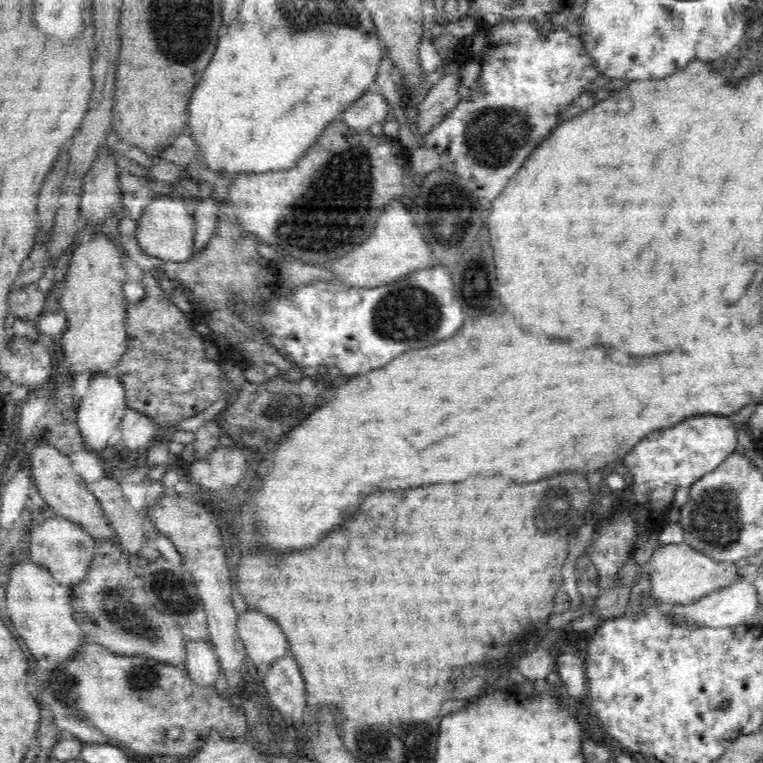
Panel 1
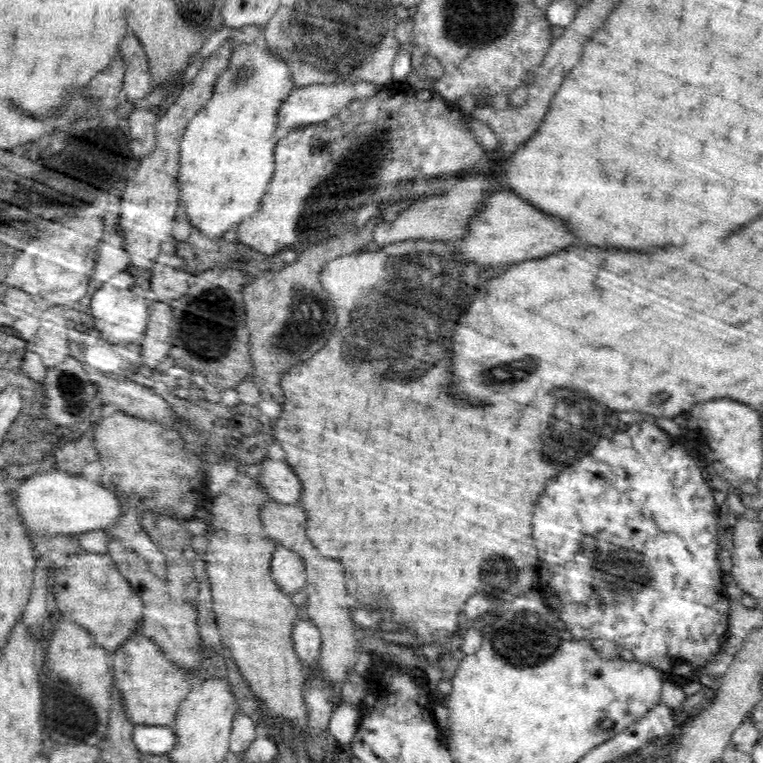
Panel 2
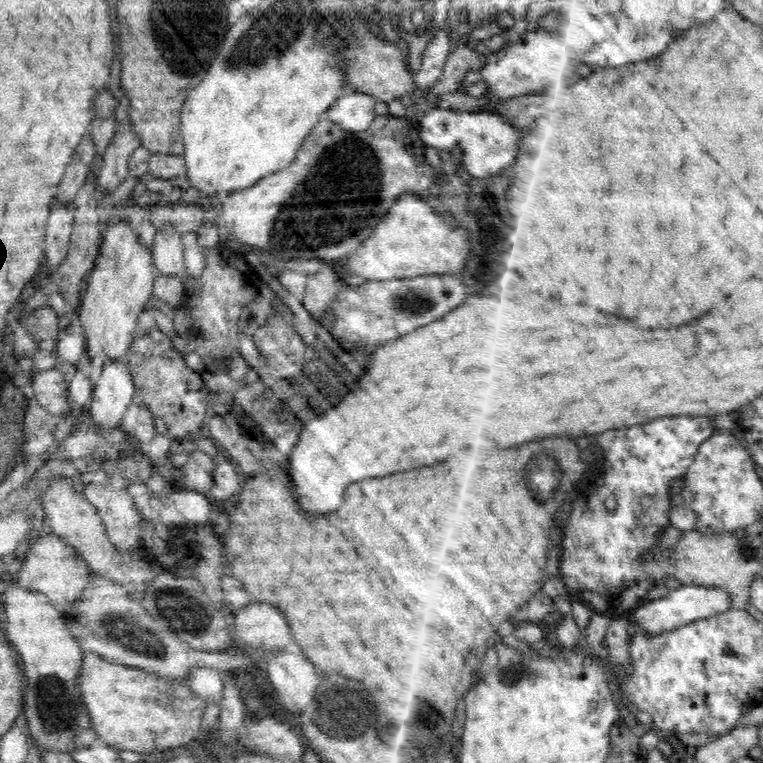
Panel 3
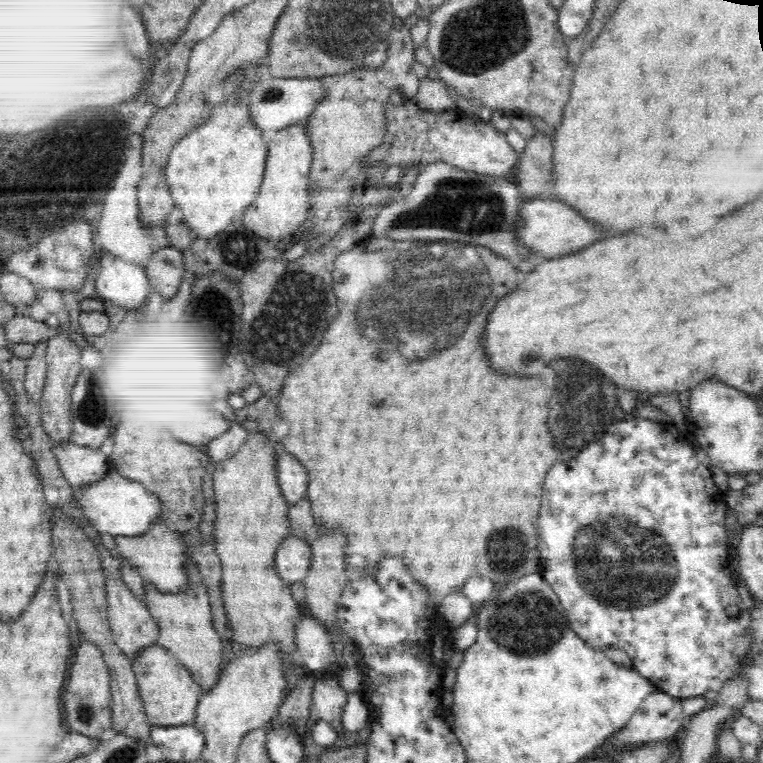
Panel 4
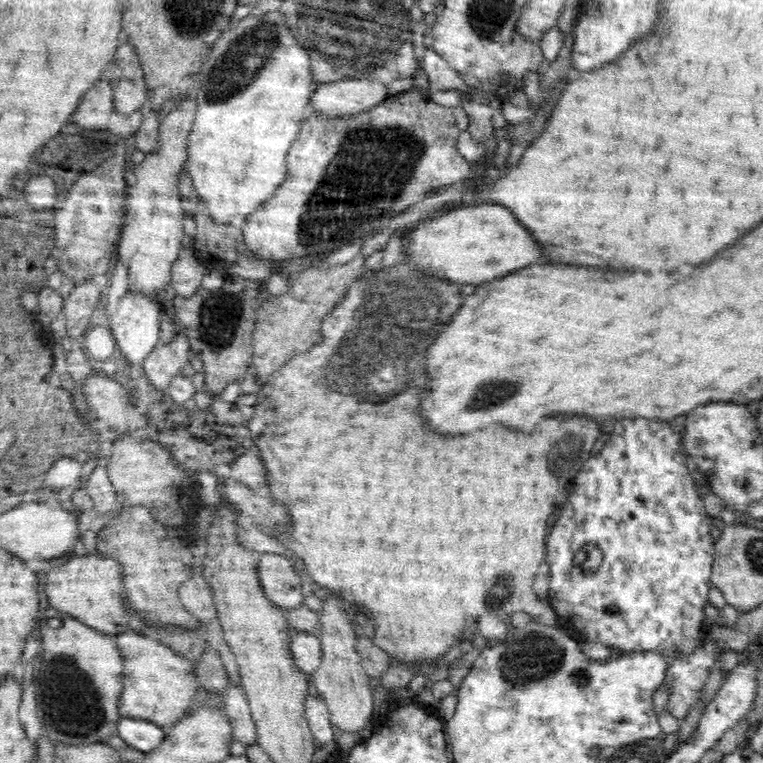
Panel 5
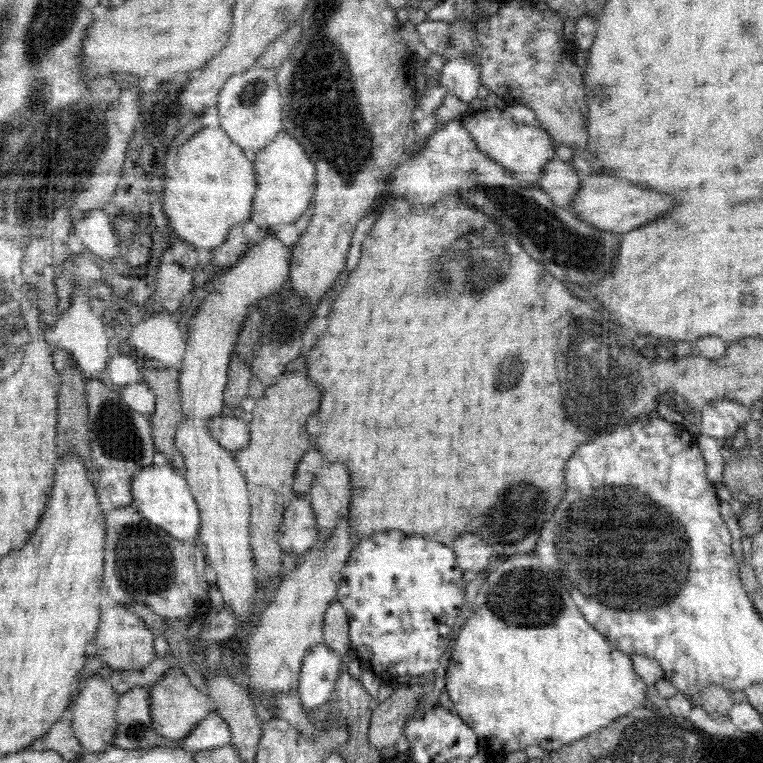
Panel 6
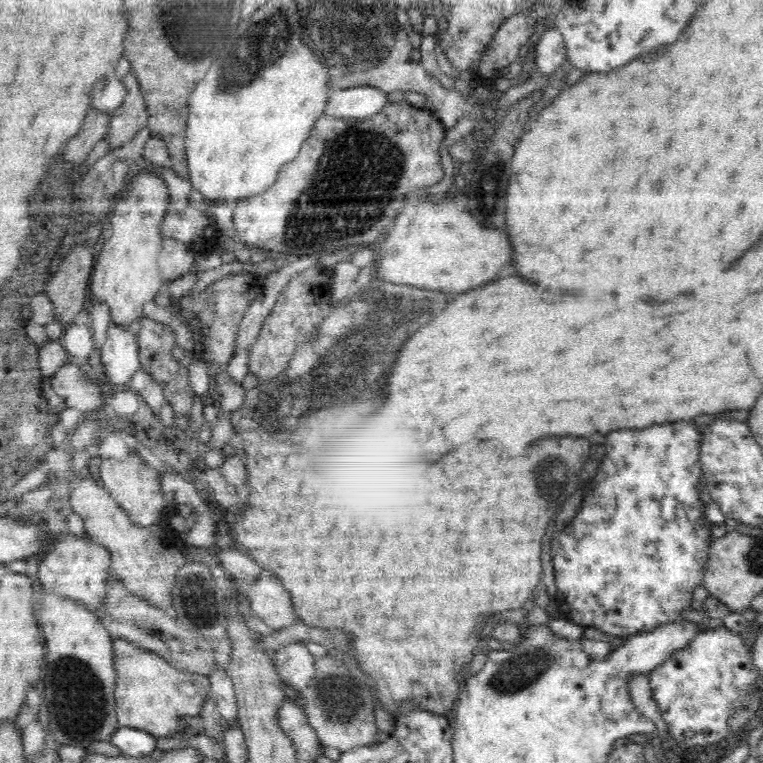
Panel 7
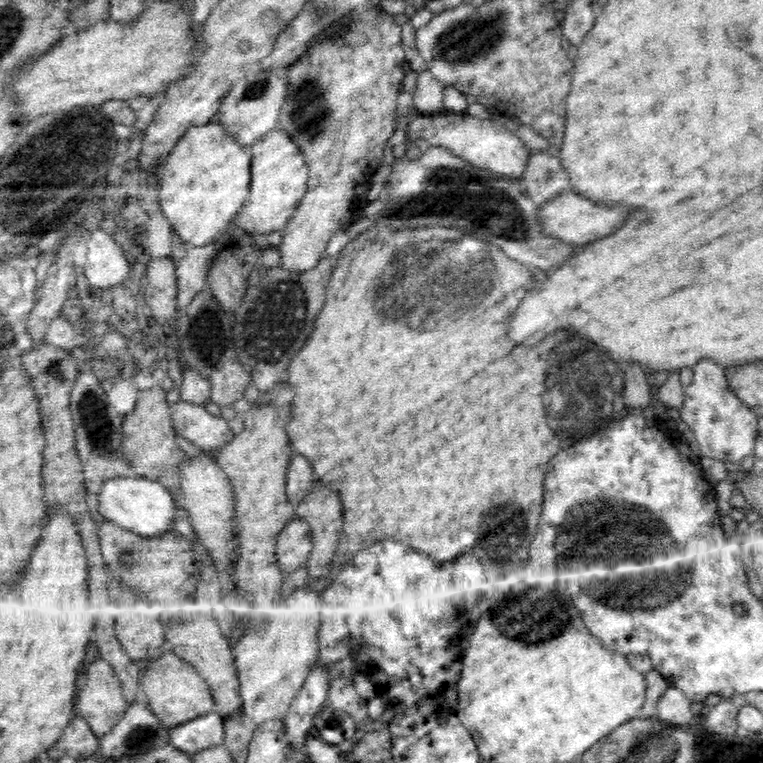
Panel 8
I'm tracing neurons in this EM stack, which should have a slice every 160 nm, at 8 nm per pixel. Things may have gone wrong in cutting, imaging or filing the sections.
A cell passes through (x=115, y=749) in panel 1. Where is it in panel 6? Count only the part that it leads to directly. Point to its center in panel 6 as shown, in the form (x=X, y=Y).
(x=214, y=732)

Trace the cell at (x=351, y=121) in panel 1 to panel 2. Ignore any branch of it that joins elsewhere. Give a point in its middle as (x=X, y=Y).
(x=313, y=104)

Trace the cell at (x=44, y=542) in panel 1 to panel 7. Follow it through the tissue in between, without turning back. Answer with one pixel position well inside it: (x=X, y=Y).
(x=75, y=567)

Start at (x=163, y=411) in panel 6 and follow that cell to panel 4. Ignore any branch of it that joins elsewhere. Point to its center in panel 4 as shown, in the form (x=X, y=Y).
(x=144, y=451)

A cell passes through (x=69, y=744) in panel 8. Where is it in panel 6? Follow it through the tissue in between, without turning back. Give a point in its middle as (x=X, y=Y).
(x=61, y=739)

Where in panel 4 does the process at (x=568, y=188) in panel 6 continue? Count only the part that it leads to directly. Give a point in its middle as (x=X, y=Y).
(x=536, y=171)

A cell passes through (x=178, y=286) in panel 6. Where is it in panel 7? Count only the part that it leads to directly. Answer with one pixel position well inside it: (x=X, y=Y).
(x=176, y=259)

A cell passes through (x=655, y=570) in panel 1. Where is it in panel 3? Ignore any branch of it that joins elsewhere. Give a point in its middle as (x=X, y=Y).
(x=729, y=561)

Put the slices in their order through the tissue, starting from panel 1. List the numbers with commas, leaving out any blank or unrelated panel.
1, 3, 7, 5, 2, 4, 8, 6

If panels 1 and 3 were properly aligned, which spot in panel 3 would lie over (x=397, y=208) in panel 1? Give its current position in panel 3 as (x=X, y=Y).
(x=394, y=202)

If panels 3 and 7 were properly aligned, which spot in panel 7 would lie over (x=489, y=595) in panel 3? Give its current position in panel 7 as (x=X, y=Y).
(x=485, y=612)

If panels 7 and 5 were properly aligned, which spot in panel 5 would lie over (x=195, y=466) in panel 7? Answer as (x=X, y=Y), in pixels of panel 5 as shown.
(x=196, y=465)

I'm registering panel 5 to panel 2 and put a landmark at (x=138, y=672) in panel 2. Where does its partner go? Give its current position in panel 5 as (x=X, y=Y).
(x=144, y=669)

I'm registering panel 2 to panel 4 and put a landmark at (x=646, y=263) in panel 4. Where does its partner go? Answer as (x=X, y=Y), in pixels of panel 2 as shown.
(x=649, y=265)

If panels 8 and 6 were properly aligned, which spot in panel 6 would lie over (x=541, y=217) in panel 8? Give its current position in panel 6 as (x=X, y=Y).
(x=548, y=215)

